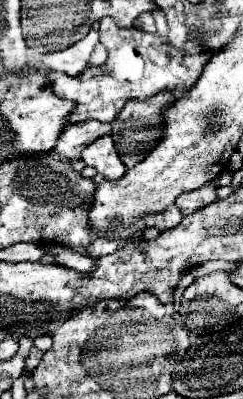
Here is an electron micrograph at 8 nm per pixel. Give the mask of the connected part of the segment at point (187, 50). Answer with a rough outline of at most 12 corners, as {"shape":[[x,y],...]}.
{"shape":[[101,19],[109,57],[79,77],[49,73],[75,101],[69,123],[111,123],[131,99],[195,85],[211,59]]}

